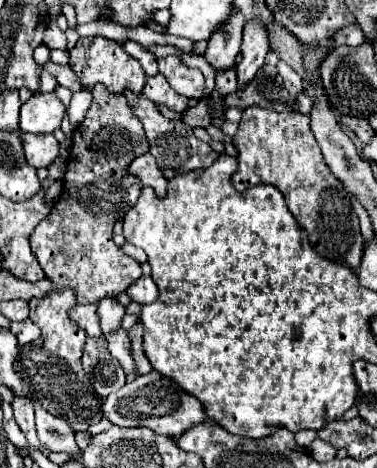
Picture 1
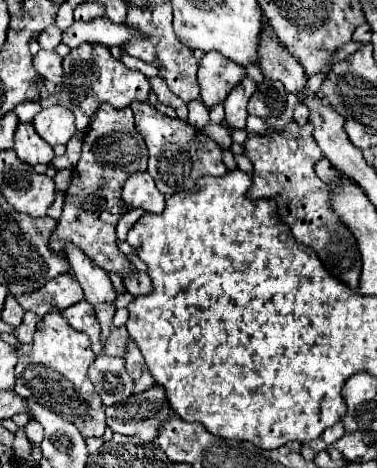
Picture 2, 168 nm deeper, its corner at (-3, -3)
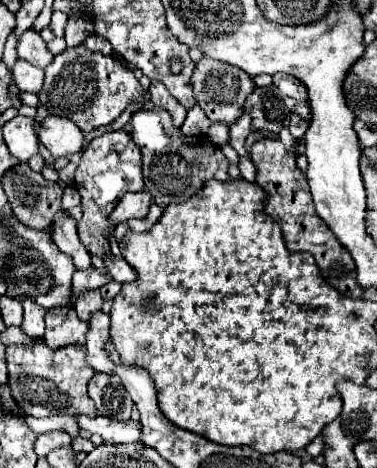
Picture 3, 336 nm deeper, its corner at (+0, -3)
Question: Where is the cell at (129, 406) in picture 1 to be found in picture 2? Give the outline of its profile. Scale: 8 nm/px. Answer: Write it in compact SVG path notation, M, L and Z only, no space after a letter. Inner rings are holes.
M152 386L142 394L132 394L130 400L106 408L106 426L114 434L134 436L142 442L152 442L158 424L170 416L166 394Z

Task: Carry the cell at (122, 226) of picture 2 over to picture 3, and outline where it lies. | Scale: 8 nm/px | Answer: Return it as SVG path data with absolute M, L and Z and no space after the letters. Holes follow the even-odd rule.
M151 204L149 216L145 216L145 218L141 218L141 220L127 220L127 226L129 226L129 230L133 230L133 232L145 232L145 230L149 230L149 228L159 220L161 214L163 214L163 208L159 208L157 204Z

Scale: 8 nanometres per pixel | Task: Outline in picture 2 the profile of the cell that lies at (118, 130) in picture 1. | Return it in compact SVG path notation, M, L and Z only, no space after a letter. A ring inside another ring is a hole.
M110 104L98 108L98 116L90 122L88 136L82 144L80 162L72 174L72 184L66 190L66 202L58 228L50 238L50 248L54 252L64 252L64 242L74 242L80 246L90 260L94 260L106 272L116 272L120 276L130 274L134 266L118 250L116 244L116 224L128 208L122 208L122 186L130 174L146 172L148 150L142 136L134 128L134 116L130 108L116 110Z

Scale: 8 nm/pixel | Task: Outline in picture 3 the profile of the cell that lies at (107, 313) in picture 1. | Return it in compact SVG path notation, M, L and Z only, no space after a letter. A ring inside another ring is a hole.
M59 214L53 222L51 238L55 240L55 244L59 246L61 252L67 252L73 258L73 264L75 264L77 270L87 270L87 268L91 268L91 254L81 244L75 224L77 222L73 218Z

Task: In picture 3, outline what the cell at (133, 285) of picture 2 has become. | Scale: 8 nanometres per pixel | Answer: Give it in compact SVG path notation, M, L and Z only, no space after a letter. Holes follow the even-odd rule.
M107 256L107 258L105 258L105 266L107 266L111 278L117 280L117 282L121 282L121 284L135 280L135 270L133 270L133 268L123 260L123 258Z

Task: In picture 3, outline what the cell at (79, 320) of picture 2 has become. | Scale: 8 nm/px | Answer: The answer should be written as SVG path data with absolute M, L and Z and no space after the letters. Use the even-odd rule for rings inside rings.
M51 308L45 316L45 344L51 348L61 348L67 344L85 344L85 334L89 324L83 322L75 308L71 312L63 312L63 308Z

